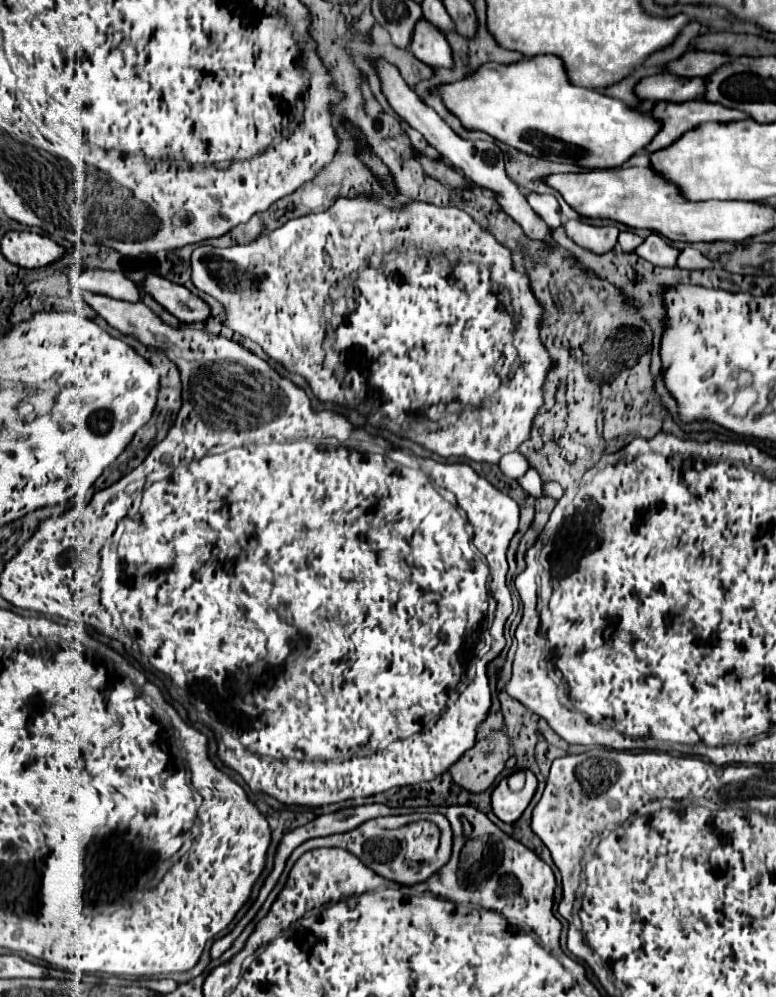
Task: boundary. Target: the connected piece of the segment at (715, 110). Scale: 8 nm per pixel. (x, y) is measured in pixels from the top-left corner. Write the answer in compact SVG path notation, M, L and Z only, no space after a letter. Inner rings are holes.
M711 101L657 103L653 109L653 117L659 119L663 123L663 127L657 133L657 137L647 145L649 153L673 145L673 141L677 141L683 133L687 133L707 121L729 123L729 121L751 119L747 113L743 113L739 109L729 109L725 105L711 103Z

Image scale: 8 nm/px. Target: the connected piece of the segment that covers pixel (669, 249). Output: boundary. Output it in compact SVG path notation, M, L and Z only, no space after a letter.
M651 233L637 249L635 253L639 257L643 257L645 261L657 265L657 267L675 267L679 249L675 249L673 245L669 245L667 239L663 239L657 233Z

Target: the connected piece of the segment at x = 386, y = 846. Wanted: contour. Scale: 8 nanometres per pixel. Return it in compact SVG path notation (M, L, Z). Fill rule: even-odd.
M417 821L411 825L405 825L401 829L387 829L387 831L375 831L371 837L363 835L361 829L353 829L347 833L339 835L329 835L329 837L317 837L301 843L289 857L287 865L293 867L295 861L317 847L341 847L351 851L355 857L359 857L369 869L373 869L377 875L401 883L401 885L415 885L427 881L435 871L435 859L437 859L437 847L439 847L439 829L431 821Z

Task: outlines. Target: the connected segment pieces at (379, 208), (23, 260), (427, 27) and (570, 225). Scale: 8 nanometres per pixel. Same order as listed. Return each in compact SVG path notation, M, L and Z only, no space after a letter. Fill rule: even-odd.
M359 195L353 199L341 197L327 211L305 215L299 219L291 219L283 227L261 235L253 243L233 245L229 249L215 249L211 245L199 245L191 255L191 267L193 267L193 275L191 275L193 285L199 291L215 297L223 305L223 325L241 333L243 337L253 339L257 345L263 347L267 357L281 363L289 373L297 373L297 375L305 377L305 381L309 383L309 387L313 389L315 397L321 403L331 401L331 403L337 403L347 409L357 409L359 415L363 415L369 421L369 425L375 425L375 427L379 427L379 417L381 417L385 423L383 427L393 429L395 435L401 439L409 439L409 429L417 429L417 433L421 433L421 437L417 437L417 445L421 445L427 451L433 451L445 459L447 457L467 457L467 459L479 461L479 463L499 463L503 455L507 455L511 451L519 451L519 447L531 439L533 421L545 405L543 381L547 379L547 373L553 367L553 359L539 337L539 325L543 321L545 309L539 305L537 297L533 295L527 273L515 271L509 249L505 245L501 245L487 229L483 229L465 211L455 209L455 207L437 207L433 203L425 203L425 201L417 201L417 199L409 199L399 209L389 209L379 199L375 199L371 195ZM491 275L495 275L499 291L507 289L511 293L512 314L507 311L507 307L499 301L497 293L493 291L493 277ZM332 336L333 348L327 349L328 346L324 345L323 342Z
M9 231L1 239L1 253L19 267L43 267L63 255L63 247L45 235L31 231Z
M419 21L411 41L411 53L429 67L453 69L453 49L447 37L429 21Z
M573 219L565 223L567 235L581 247L591 249L593 253L601 255L611 251L617 245L617 235L619 229L617 225L593 225L593 223L585 223L581 219Z

